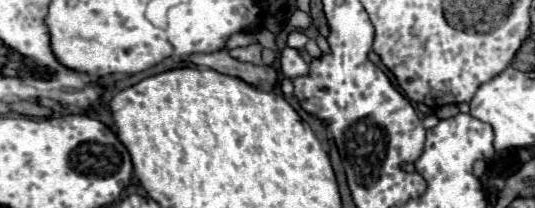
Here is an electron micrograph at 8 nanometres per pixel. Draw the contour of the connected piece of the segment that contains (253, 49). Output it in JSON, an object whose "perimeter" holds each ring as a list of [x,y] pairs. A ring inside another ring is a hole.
{"perimeter":[[[252,43],[248,47],[236,47],[236,49],[230,49],[230,55],[238,61],[248,61],[248,63],[260,63],[260,57],[262,57],[262,45],[260,43]]]}

